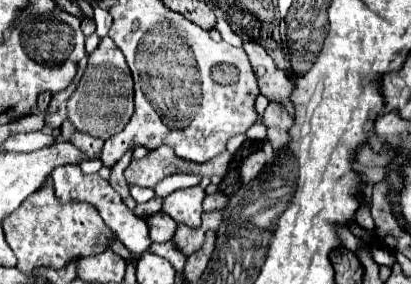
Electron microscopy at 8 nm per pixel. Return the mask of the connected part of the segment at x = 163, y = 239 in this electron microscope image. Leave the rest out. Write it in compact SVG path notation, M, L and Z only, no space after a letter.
M155 213L155 215L147 217L145 221L151 227L151 239L155 243L167 243L167 241L171 241L171 237L173 237L173 233L177 229L177 223L171 217L163 215L163 213Z

